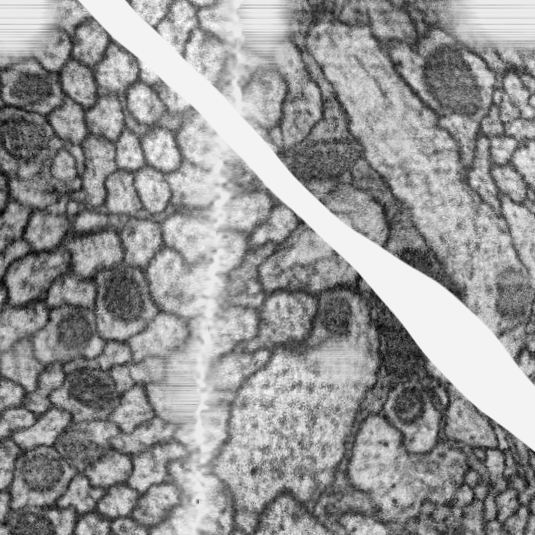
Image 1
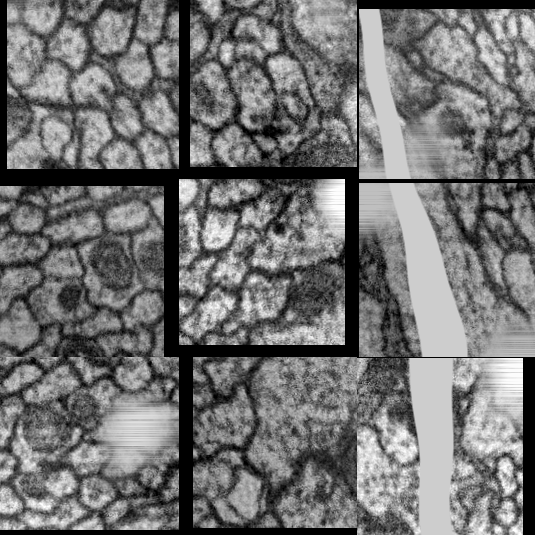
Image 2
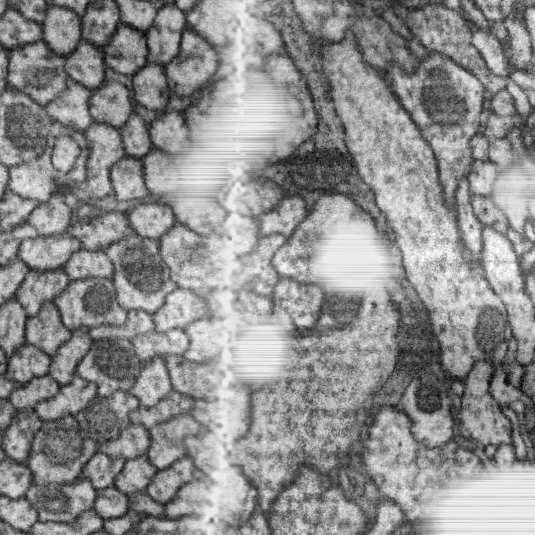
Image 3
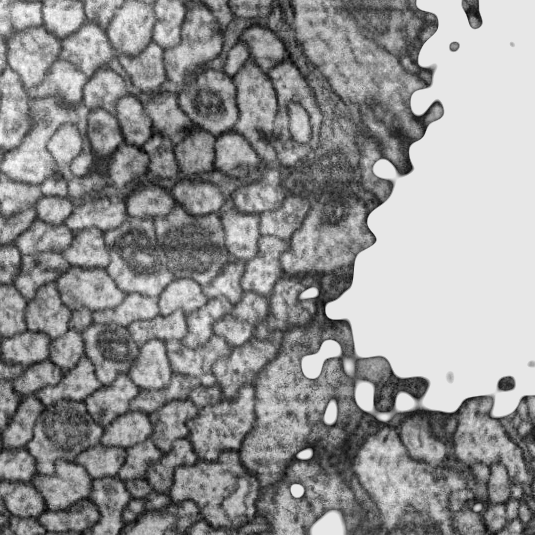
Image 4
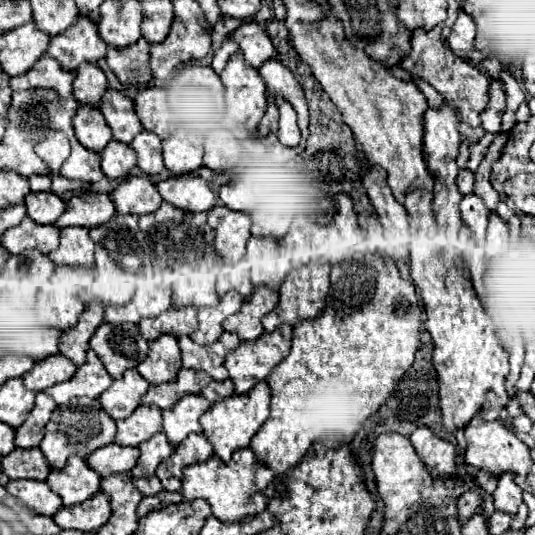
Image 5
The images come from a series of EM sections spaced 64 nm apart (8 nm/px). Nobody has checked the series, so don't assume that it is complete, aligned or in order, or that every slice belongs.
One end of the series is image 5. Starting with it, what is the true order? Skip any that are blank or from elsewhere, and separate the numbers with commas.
5, 4, 2, 3, 1

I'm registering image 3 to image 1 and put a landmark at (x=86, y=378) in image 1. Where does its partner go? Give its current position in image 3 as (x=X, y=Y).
(x=111, y=349)

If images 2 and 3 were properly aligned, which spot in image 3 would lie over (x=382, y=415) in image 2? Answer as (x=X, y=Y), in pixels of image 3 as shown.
(x=411, y=404)

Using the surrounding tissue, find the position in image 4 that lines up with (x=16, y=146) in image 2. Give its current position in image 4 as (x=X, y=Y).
(x=25, y=153)

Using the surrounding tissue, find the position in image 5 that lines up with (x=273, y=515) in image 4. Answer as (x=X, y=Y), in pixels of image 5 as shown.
(x=284, y=515)

